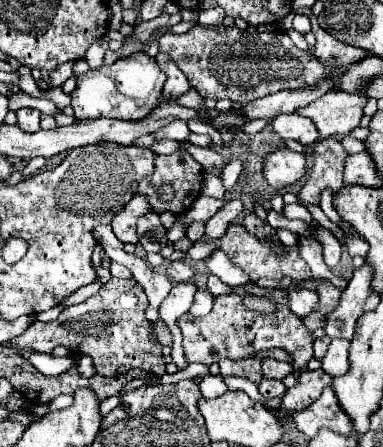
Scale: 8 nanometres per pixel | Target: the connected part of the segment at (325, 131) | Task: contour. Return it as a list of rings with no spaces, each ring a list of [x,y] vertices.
[[[344,91],[326,93],[326,97],[320,97],[318,101],[298,109],[298,113],[314,121],[322,139],[334,135],[344,137],[360,125],[366,101],[366,97],[350,95]]]

